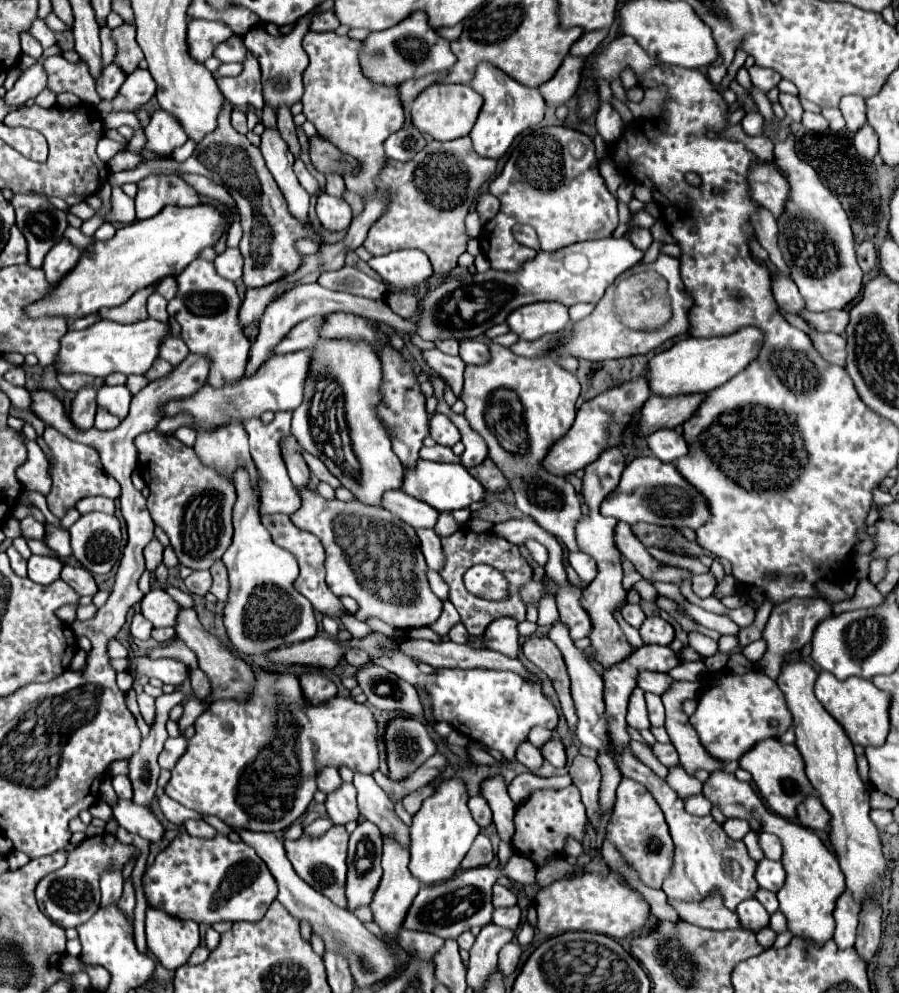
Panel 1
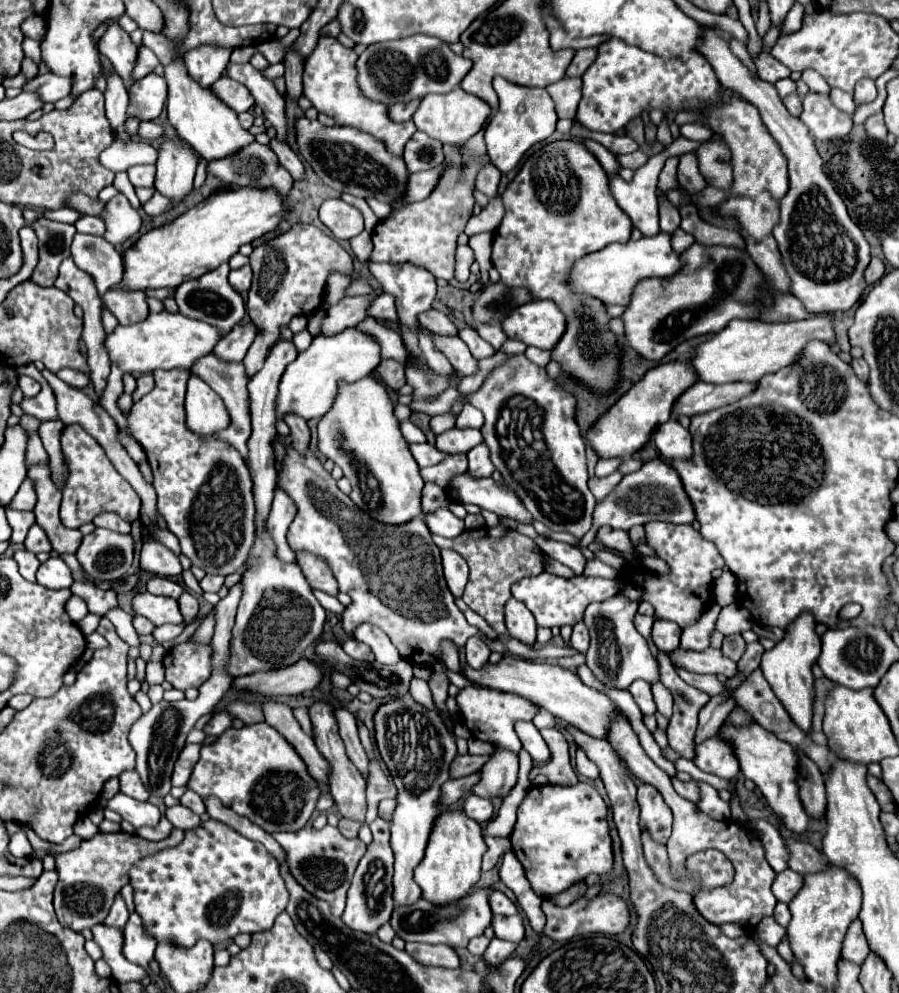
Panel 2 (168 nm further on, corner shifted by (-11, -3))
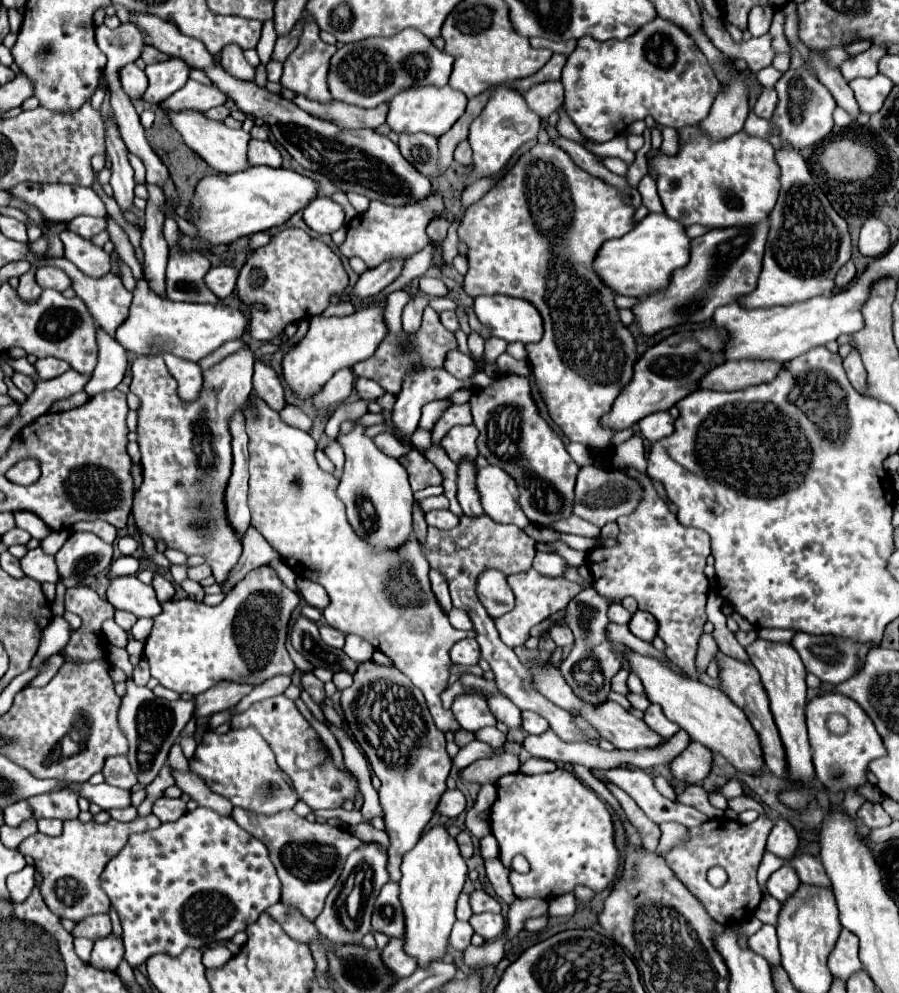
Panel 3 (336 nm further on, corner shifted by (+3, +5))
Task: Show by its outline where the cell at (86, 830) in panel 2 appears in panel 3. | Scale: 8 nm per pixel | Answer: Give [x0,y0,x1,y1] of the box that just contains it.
[38,819,62,835]

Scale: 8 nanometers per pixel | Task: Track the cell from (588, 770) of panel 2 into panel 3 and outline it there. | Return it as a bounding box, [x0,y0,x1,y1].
[608,785,660,851]

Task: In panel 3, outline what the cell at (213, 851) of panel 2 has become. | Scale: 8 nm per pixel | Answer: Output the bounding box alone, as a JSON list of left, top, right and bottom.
[100,807,282,967]

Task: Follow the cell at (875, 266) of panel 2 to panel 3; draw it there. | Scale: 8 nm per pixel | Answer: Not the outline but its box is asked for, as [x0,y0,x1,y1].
[836,261,856,287]

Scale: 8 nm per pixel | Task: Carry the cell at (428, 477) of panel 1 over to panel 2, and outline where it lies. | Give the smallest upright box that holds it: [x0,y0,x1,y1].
[446,473,532,523]

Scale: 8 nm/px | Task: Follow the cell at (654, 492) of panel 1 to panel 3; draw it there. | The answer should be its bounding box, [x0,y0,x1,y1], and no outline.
[574,465,642,527]

